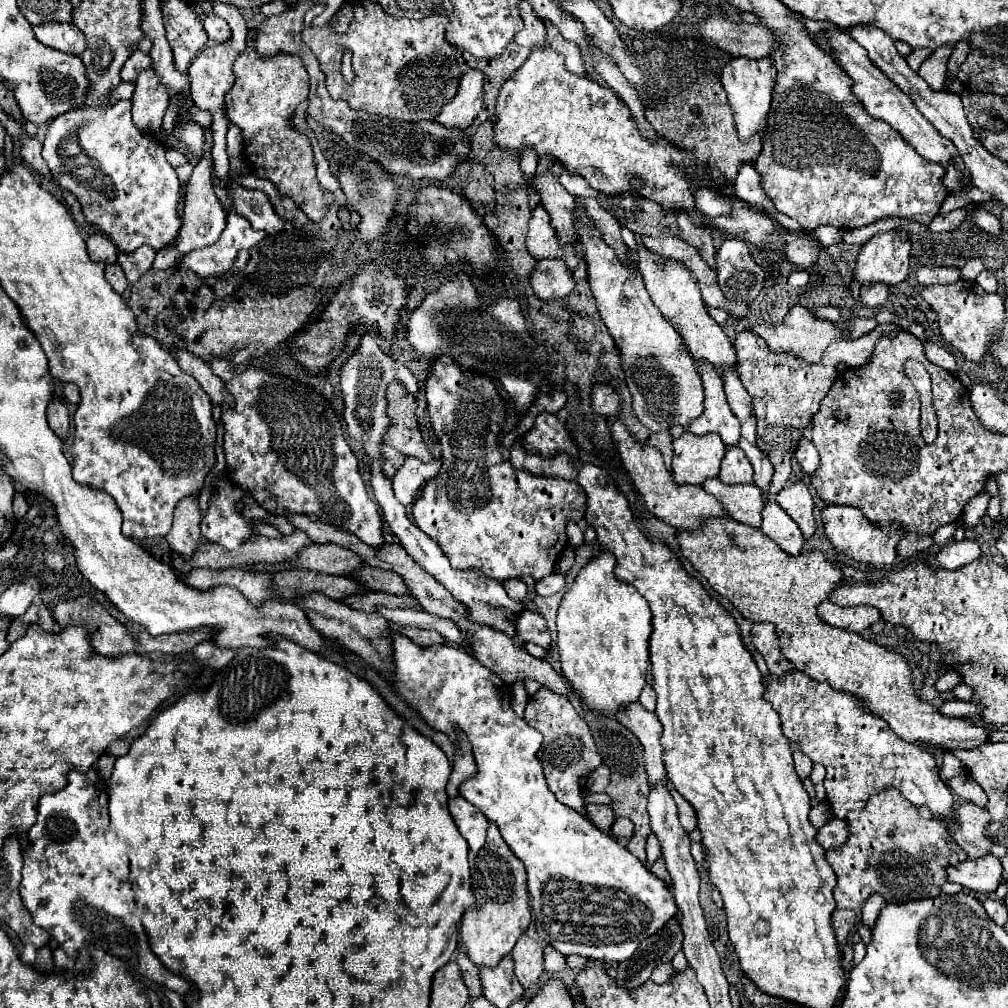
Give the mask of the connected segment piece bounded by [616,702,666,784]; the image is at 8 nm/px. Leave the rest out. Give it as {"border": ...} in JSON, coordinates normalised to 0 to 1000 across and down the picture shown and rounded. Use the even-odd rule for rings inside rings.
{"border":[[[635,696],[621,698],[619,704],[611,706],[611,714],[619,718],[639,740],[639,756],[645,778],[661,772],[661,760],[657,754],[657,738],[655,738],[655,726],[657,720],[649,706],[643,706]]]}

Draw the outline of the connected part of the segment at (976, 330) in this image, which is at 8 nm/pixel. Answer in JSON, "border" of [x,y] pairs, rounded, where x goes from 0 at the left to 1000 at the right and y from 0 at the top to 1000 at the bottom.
{"border":[[[950,278],[942,284],[919,284],[915,286],[915,296],[931,313],[933,331],[938,339],[950,345],[960,357],[974,361],[980,351],[980,339],[986,335],[984,331],[992,329],[996,323],[996,300],[990,292],[976,290],[968,280]]]}

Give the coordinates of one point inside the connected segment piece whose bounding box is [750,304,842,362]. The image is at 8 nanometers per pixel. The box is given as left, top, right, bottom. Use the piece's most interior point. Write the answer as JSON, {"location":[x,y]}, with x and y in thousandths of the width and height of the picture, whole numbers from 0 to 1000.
{"location":[794,330]}

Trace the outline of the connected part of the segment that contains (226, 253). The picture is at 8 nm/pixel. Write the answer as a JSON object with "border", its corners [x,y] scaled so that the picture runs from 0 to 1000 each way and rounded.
{"border":[[[228,208],[220,234],[212,242],[185,252],[183,262],[192,268],[198,276],[220,274],[232,264],[232,258],[240,246],[254,244],[262,234],[262,230],[250,228],[248,220],[242,214]]]}

